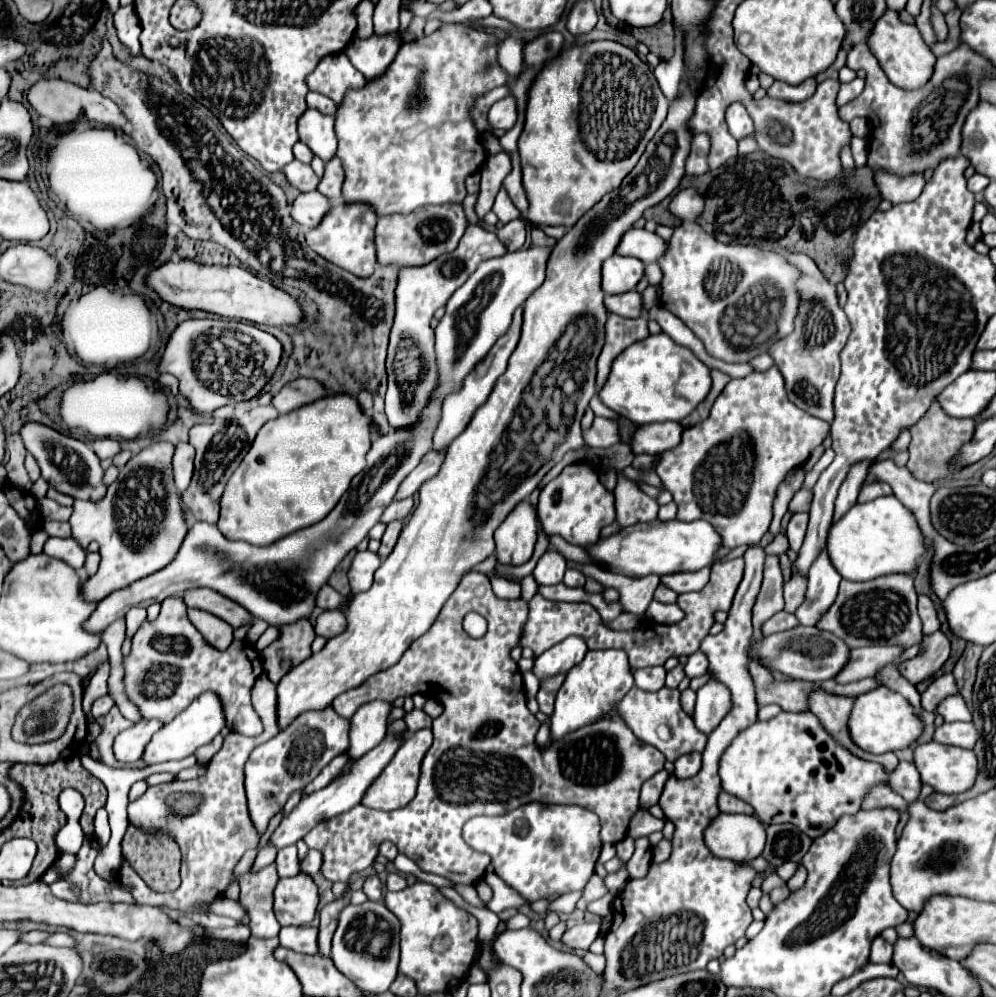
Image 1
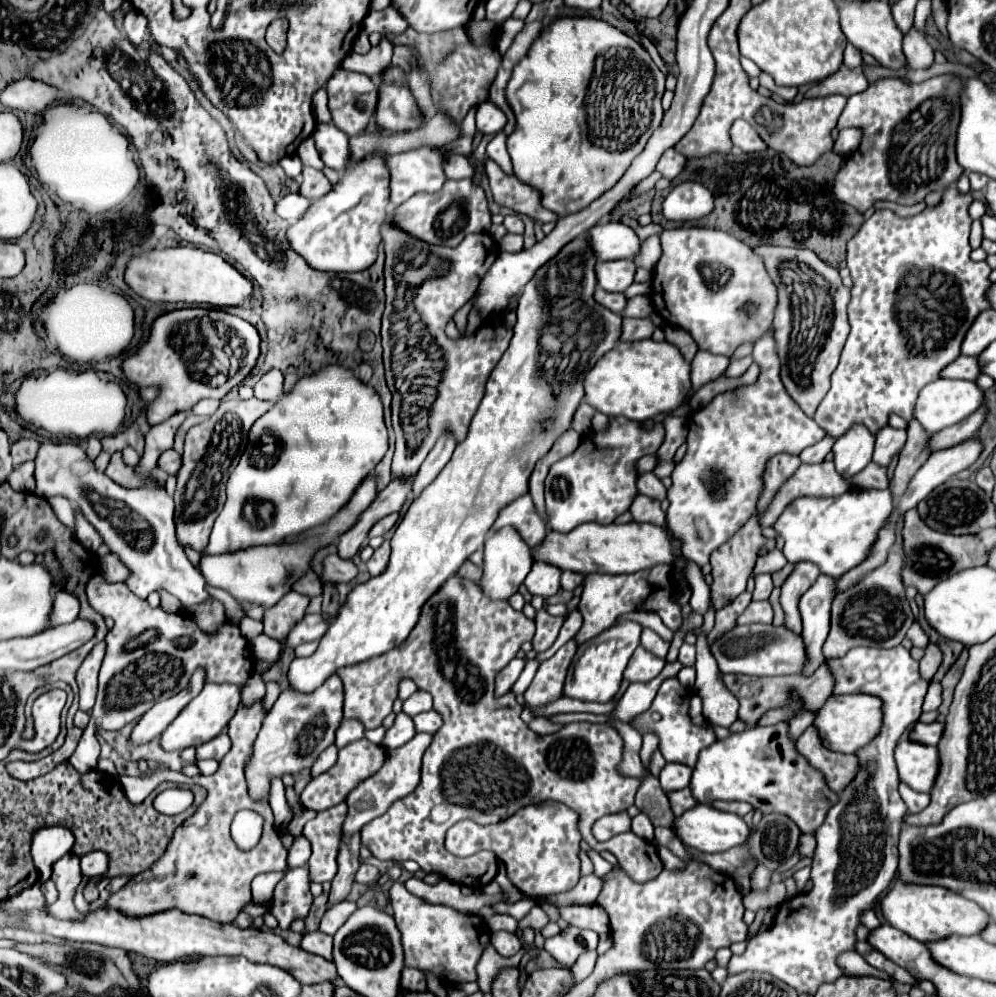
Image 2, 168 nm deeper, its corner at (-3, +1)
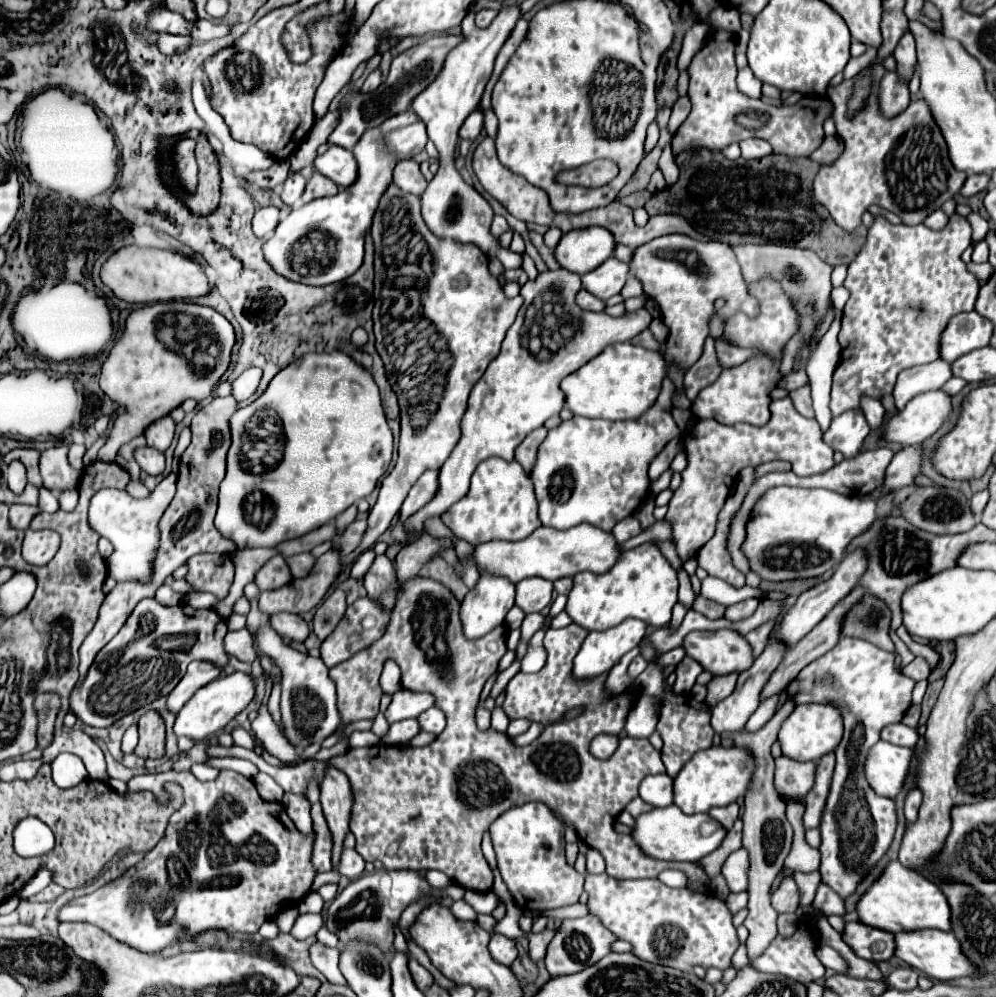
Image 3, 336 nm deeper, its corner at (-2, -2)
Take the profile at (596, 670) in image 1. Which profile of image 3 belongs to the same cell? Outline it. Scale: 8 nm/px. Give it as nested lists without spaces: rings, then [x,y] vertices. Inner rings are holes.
[[[638,619],[622,621],[608,631],[588,633],[582,649],[574,659],[572,677],[576,681],[586,681],[610,673],[610,669],[620,663],[620,659],[640,645],[646,631],[646,623]]]

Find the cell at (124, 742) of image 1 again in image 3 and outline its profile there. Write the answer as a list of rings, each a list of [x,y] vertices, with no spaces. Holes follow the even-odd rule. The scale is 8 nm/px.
[[[192,661],[188,665],[188,671],[186,675],[182,677],[182,681],[176,685],[176,689],[168,695],[166,699],[166,707],[172,711],[172,713],[178,713],[186,701],[204,685],[208,685],[210,681],[218,679],[220,677],[220,669],[208,661]]]

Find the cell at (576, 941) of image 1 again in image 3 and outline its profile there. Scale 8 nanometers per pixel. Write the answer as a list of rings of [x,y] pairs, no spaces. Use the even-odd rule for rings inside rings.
[[[586,915],[586,917],[580,917],[580,919],[566,919],[556,929],[554,939],[548,943],[546,969],[552,977],[580,973],[584,967],[590,967],[596,961],[600,961],[604,955],[608,955],[612,941],[616,941],[616,937],[608,929],[604,929],[602,923],[592,915]]]

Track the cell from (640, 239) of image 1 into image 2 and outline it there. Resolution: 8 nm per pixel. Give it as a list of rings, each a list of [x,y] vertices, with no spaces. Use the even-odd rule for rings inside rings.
[[[613,220],[593,226],[591,230],[587,230],[587,234],[589,234],[591,250],[595,252],[597,260],[603,262],[635,258],[641,246],[641,240],[629,226],[623,226],[621,222],[613,222]]]

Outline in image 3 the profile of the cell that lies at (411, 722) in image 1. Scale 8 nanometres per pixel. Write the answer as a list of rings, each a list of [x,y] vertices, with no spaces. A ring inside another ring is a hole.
[[[430,707],[428,711],[424,711],[418,717],[418,723],[420,723],[420,729],[422,731],[440,735],[444,731],[444,727],[446,727],[446,717],[444,717],[444,713],[438,707]]]

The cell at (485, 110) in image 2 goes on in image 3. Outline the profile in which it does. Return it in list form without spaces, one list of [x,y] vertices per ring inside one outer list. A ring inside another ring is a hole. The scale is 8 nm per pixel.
[[[474,111],[464,121],[464,125],[460,129],[460,139],[472,139],[474,141],[480,135],[482,129],[484,129],[484,113],[482,111]]]

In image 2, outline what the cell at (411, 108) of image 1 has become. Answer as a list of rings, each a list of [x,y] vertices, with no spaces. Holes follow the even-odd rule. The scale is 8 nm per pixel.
[[[423,148],[387,158],[391,172],[391,206],[403,204],[417,192],[441,190],[447,180],[441,166],[443,158],[439,150]]]

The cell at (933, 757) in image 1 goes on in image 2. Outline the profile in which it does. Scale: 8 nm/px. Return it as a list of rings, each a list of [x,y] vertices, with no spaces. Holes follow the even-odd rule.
[[[899,740],[895,746],[895,764],[897,764],[899,782],[907,784],[917,792],[931,792],[931,782],[935,782],[935,774],[937,774],[937,762],[939,762],[939,754],[935,746],[923,746],[911,740],[905,740],[905,742]]]

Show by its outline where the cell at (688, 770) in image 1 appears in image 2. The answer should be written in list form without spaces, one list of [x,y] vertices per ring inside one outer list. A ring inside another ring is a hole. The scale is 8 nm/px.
[[[665,764],[659,772],[659,784],[663,792],[675,792],[687,788],[687,782],[691,780],[691,768],[679,766],[679,764]]]

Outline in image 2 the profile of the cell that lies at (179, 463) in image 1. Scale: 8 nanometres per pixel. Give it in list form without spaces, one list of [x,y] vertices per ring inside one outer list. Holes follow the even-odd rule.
[[[165,450],[159,460],[157,460],[159,468],[165,470],[167,474],[177,474],[179,472],[179,466],[181,466],[181,456],[175,452],[175,450]]]

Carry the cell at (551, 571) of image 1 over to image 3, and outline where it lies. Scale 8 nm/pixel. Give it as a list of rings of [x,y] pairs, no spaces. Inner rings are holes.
[[[540,577],[520,581],[516,585],[516,605],[524,613],[544,611],[552,601],[552,591],[554,591],[552,581],[542,581]]]

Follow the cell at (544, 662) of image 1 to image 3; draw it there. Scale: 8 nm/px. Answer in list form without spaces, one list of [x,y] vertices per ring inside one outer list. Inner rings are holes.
[[[644,543],[622,553],[608,573],[578,573],[568,593],[566,613],[586,631],[606,631],[630,617],[660,629],[670,623],[674,603],[678,603],[678,577],[658,547]]]

